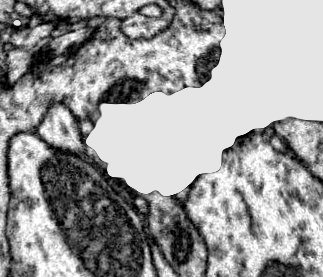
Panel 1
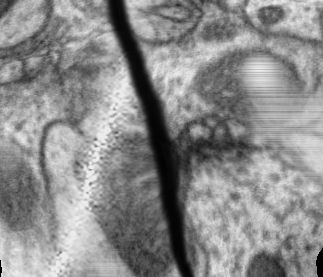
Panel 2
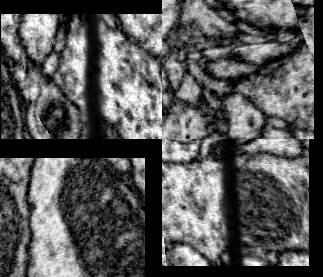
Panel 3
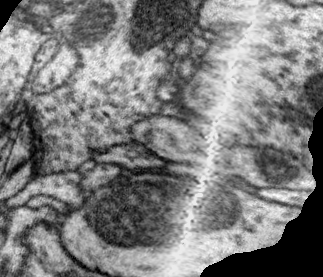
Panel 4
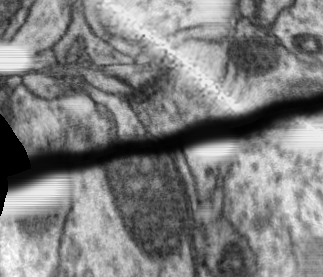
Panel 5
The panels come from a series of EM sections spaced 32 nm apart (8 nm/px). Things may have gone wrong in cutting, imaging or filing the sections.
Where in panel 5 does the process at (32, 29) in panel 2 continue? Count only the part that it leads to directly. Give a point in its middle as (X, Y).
(52, 12)

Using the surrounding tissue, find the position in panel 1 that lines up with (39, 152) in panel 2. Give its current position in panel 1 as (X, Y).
(4, 165)

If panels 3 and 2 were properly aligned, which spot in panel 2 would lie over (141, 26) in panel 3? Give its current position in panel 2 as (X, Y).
(322, 164)

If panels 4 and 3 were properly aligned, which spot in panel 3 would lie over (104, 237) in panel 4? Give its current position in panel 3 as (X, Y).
(62, 192)

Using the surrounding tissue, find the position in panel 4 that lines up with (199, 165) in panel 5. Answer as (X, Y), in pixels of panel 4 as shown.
(185, 154)

